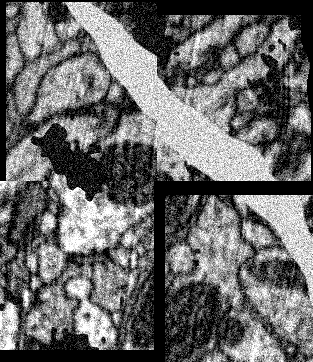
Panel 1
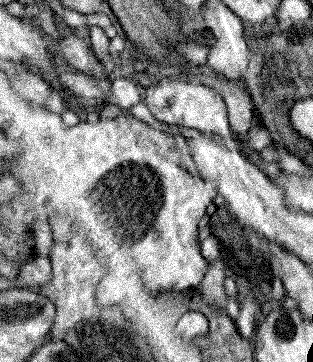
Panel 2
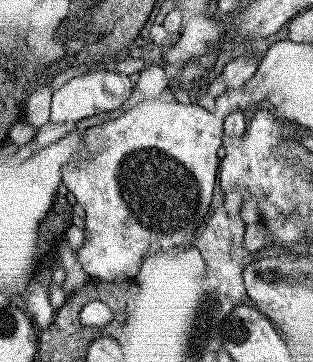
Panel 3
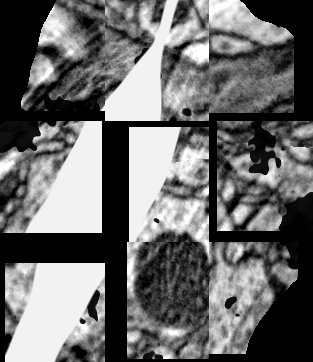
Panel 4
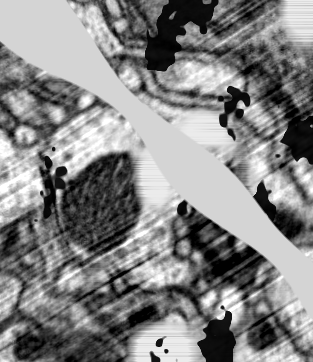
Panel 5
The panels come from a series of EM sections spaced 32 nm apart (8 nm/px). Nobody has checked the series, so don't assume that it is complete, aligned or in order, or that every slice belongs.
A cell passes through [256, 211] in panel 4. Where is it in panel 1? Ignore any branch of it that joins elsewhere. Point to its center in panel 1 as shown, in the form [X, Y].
[246, 42]

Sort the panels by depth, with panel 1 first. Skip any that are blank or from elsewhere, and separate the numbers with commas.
1, 2, 3, 5, 4

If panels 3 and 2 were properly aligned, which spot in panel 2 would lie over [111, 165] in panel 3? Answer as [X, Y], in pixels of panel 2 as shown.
[169, 177]

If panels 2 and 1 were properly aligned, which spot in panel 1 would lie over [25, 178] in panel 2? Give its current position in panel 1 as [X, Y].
[286, 110]

